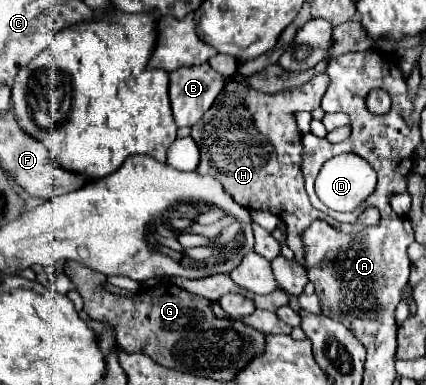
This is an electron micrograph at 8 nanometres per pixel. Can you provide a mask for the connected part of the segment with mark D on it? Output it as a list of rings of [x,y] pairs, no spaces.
[[[338,155],[330,161],[324,163],[324,167],[318,173],[316,179],[316,195],[320,197],[320,201],[334,209],[334,211],[352,211],[354,207],[358,207],[368,195],[372,195],[376,191],[376,183],[378,183],[378,175],[374,171],[374,167],[362,159],[360,155]]]

